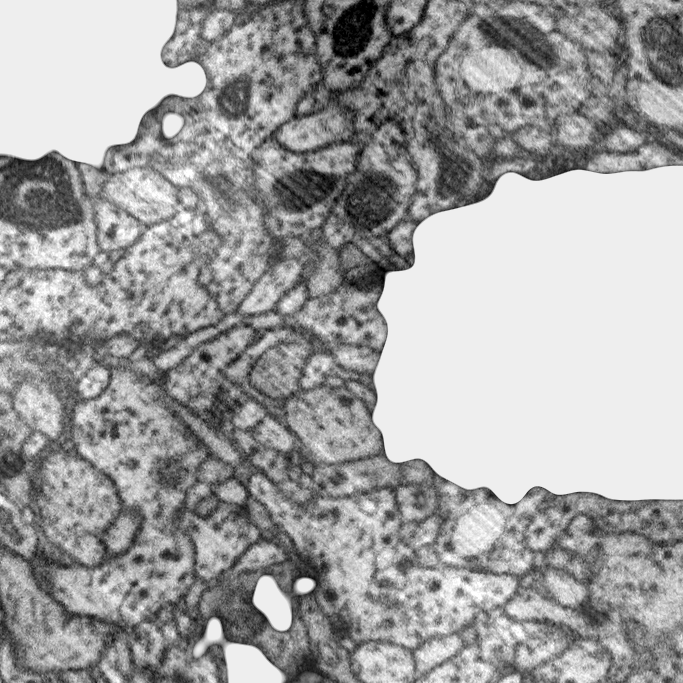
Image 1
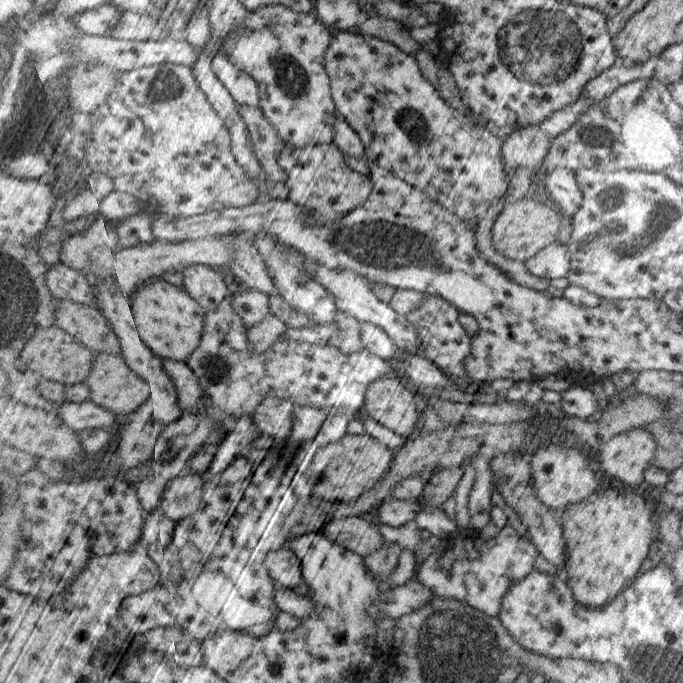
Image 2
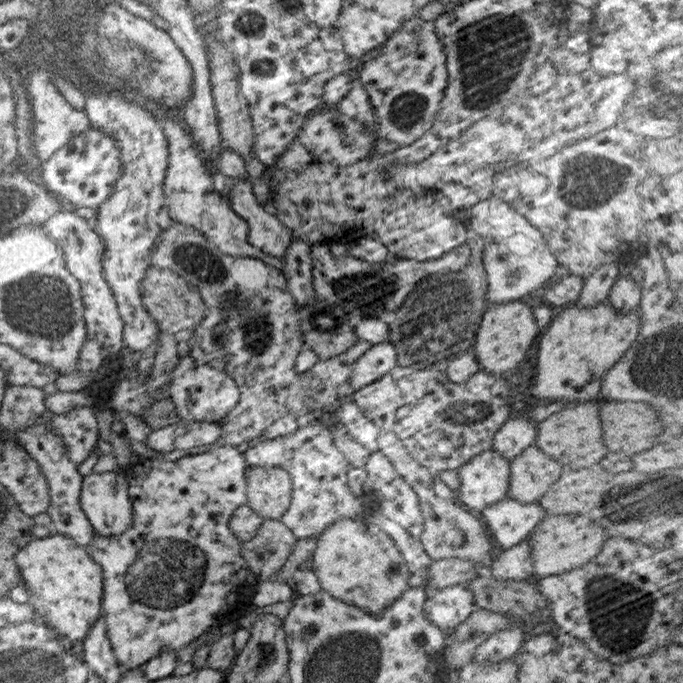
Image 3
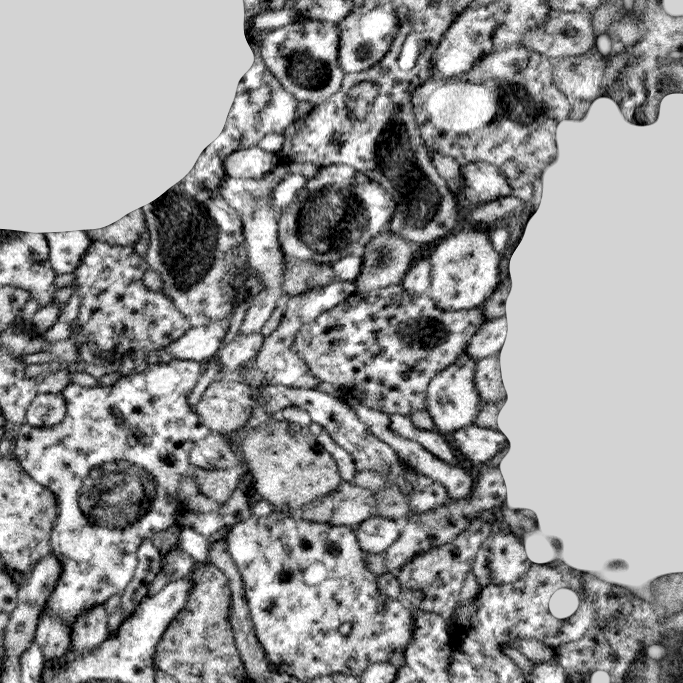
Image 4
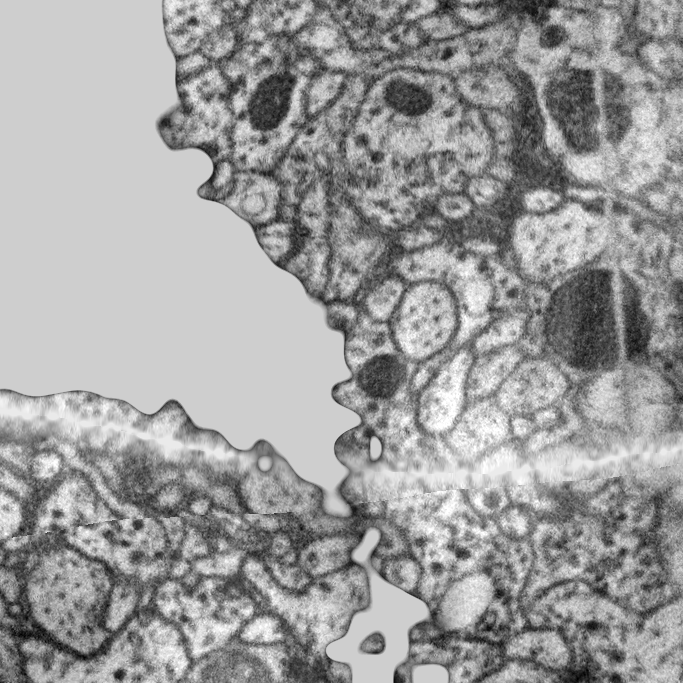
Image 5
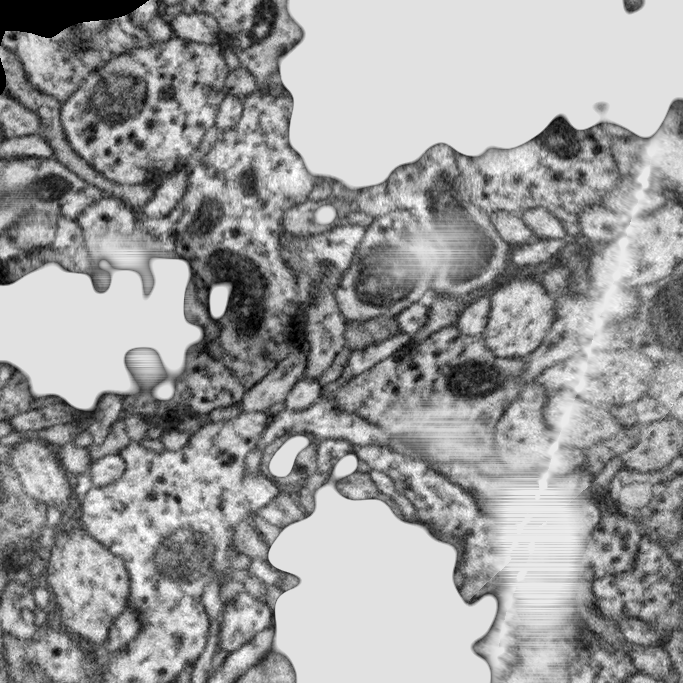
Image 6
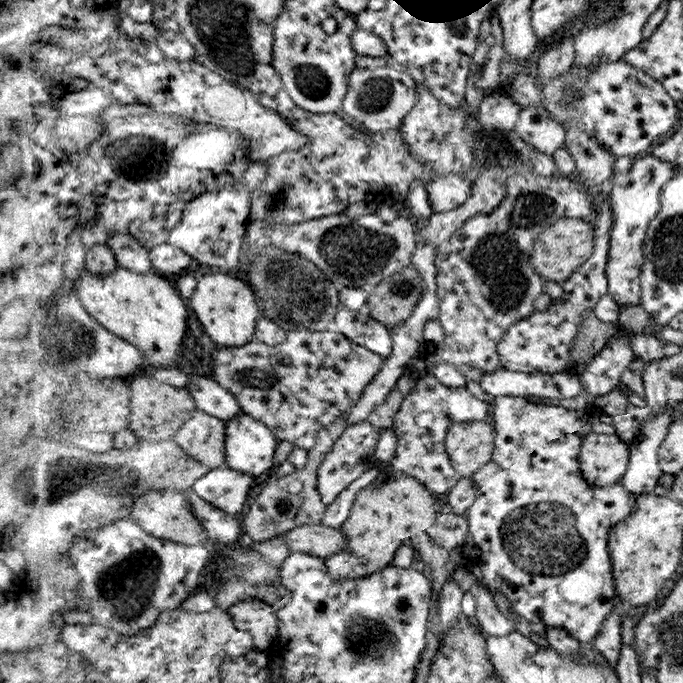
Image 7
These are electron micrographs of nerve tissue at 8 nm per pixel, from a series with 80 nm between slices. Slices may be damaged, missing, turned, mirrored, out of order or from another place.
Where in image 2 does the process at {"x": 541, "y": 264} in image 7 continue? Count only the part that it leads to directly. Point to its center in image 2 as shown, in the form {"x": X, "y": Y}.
{"x": 524, "y": 227}

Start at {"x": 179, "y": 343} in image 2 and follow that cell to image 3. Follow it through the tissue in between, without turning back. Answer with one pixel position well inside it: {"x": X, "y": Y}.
{"x": 507, "y": 329}

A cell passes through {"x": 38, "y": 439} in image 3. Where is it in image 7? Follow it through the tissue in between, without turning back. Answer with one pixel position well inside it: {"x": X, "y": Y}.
{"x": 644, "y": 472}

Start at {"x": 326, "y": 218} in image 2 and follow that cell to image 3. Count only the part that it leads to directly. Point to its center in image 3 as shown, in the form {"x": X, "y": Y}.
{"x": 265, "y": 233}

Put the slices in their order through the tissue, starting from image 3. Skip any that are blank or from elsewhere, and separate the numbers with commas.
3, 7, 4, 6, 1, 5, 2

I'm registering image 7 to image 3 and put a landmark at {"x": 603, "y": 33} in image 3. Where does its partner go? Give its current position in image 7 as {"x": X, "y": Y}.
{"x": 109, "y": 9}

